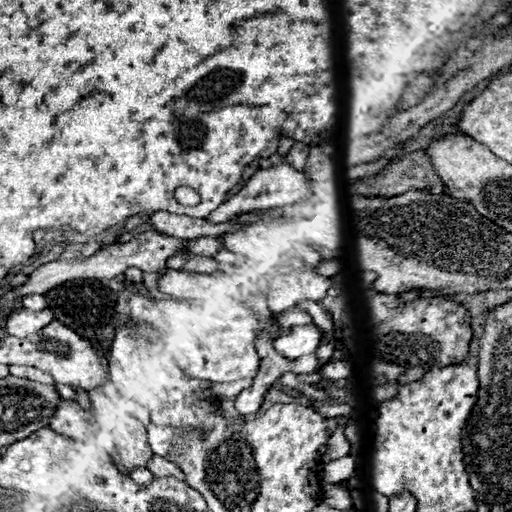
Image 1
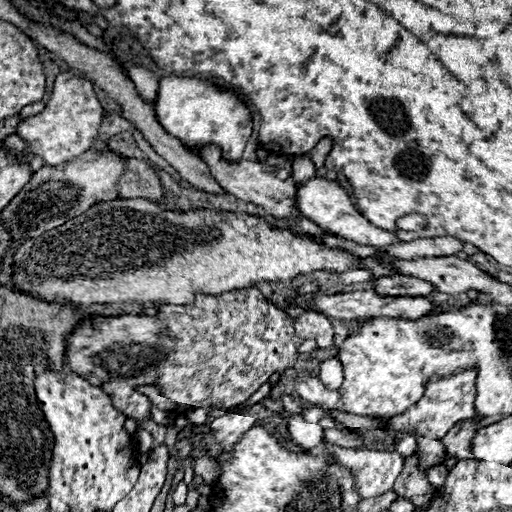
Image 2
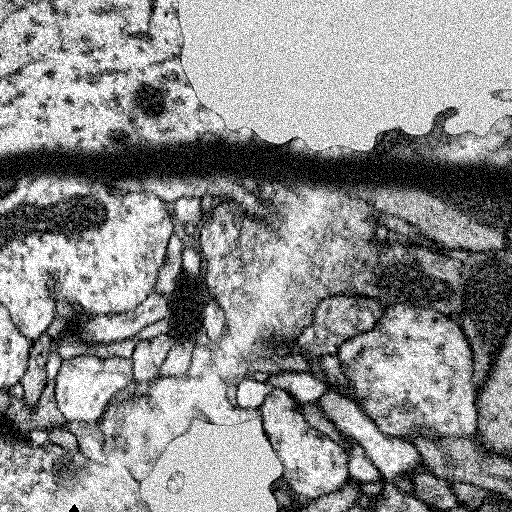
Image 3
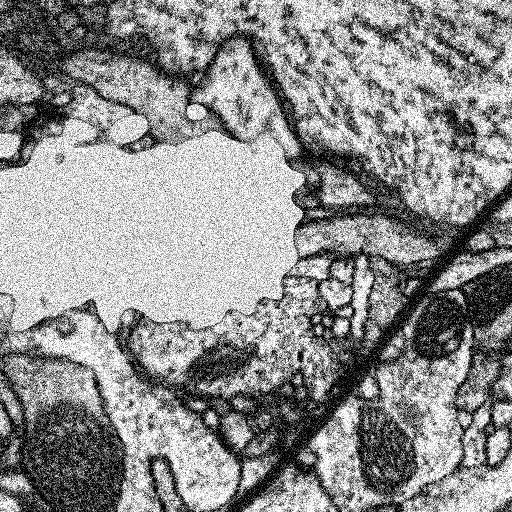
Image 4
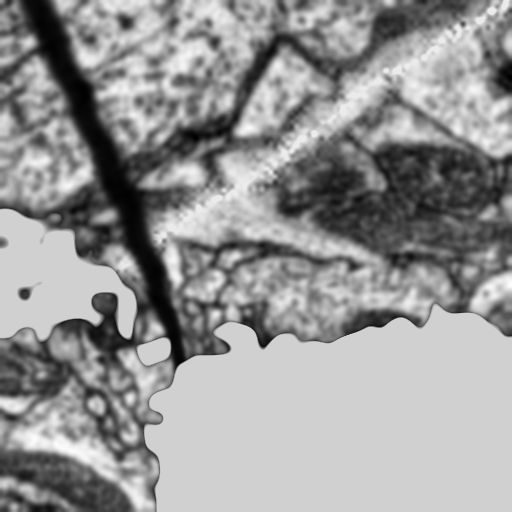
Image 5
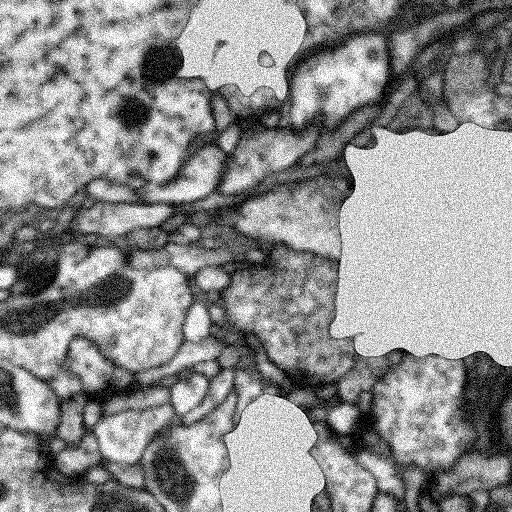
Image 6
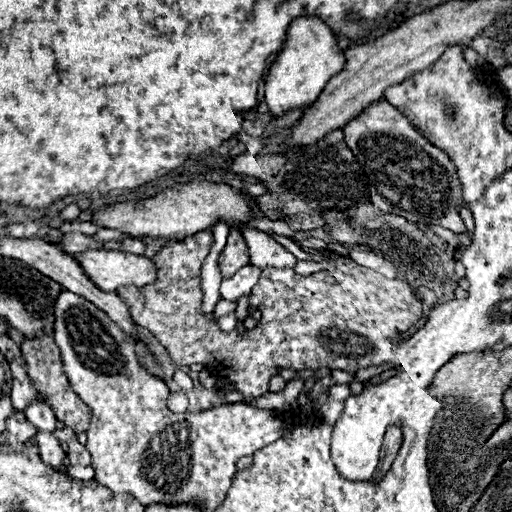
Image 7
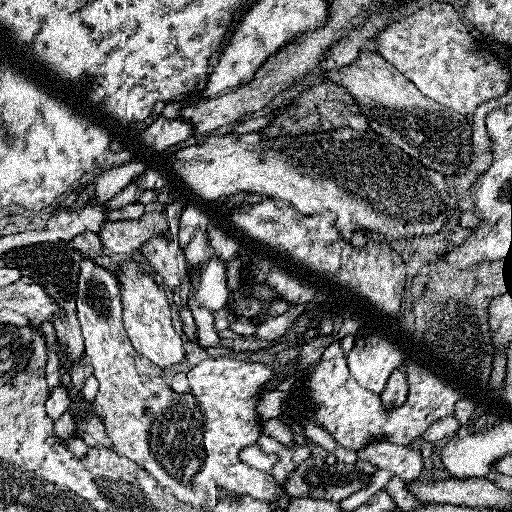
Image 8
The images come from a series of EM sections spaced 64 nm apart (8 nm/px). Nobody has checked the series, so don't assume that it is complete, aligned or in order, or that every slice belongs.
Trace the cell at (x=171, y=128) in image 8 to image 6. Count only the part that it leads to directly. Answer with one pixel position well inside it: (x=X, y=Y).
(x=201, y=175)

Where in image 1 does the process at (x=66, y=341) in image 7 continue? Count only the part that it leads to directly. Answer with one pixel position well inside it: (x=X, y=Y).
(x=257, y=475)

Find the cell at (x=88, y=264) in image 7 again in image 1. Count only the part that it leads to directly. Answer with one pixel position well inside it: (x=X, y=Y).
(x=176, y=284)

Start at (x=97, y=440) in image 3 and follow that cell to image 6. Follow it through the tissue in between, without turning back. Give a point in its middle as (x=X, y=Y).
(x=130, y=476)

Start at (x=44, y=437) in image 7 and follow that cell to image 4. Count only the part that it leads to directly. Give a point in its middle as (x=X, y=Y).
(x=497, y=444)

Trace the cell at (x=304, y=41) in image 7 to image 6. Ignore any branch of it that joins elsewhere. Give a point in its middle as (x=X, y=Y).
(x=335, y=83)

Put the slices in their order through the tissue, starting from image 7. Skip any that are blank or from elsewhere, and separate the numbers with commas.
7, 4, 5, 8, 1, 2, 6, 3

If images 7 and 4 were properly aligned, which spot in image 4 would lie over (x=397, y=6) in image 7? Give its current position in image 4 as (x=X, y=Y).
(x=145, y=42)

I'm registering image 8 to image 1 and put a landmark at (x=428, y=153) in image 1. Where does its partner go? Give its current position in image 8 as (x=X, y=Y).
(x=355, y=83)

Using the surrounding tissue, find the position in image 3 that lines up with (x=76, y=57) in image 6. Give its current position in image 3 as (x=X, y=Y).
(x=63, y=67)

